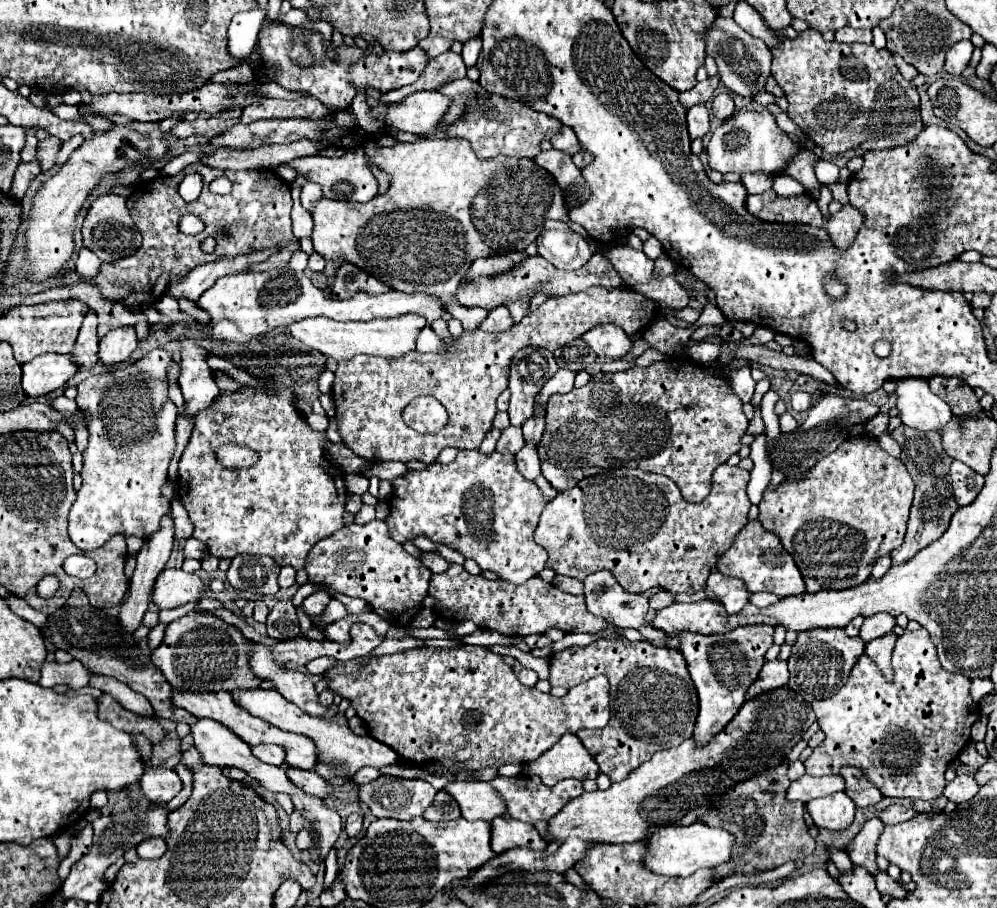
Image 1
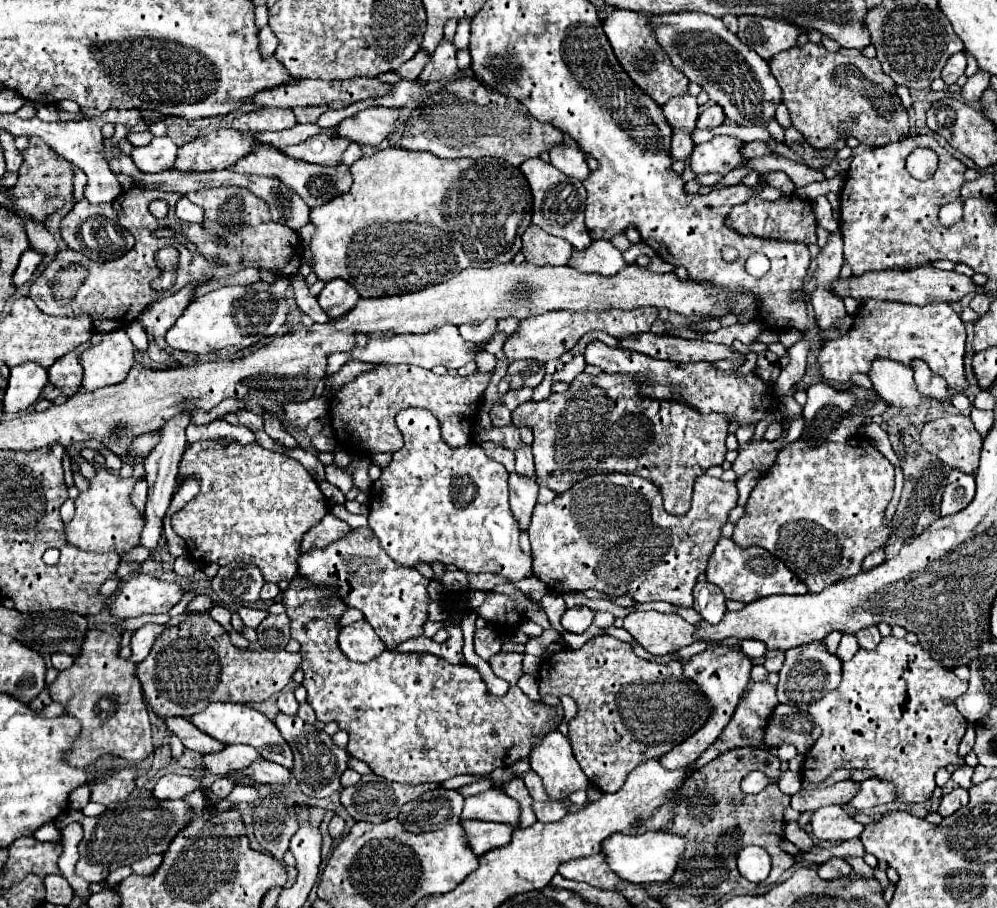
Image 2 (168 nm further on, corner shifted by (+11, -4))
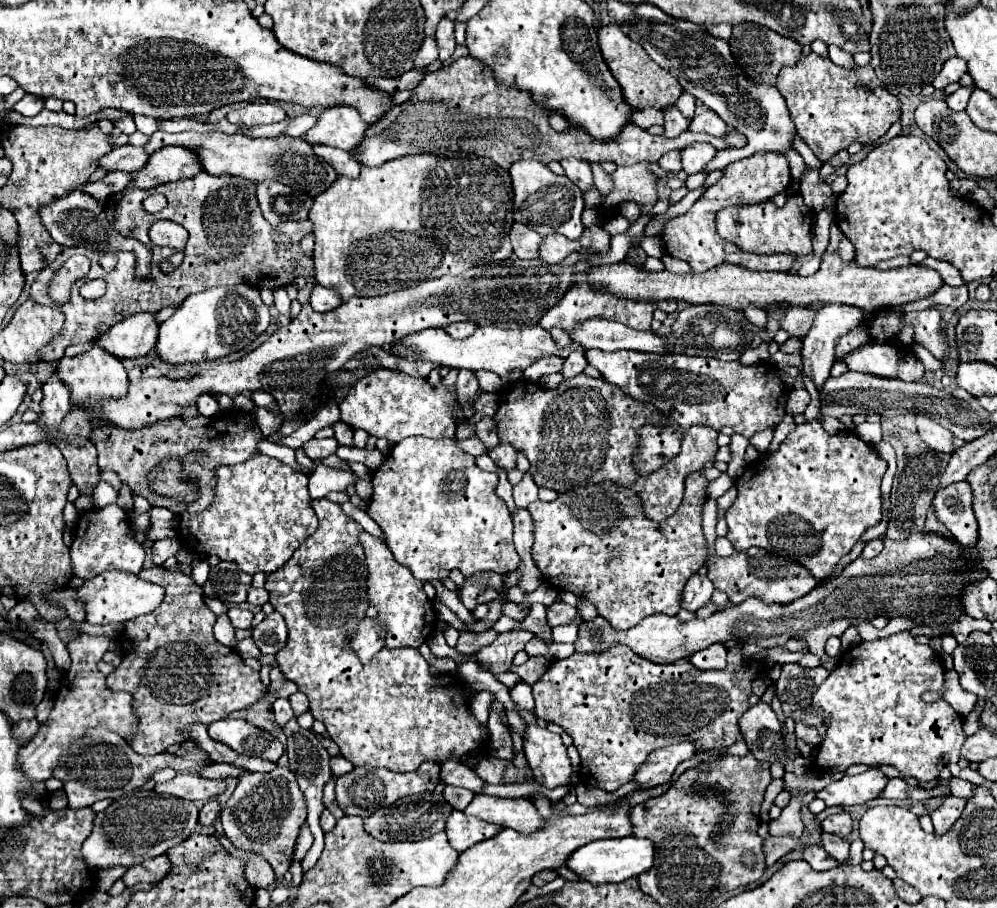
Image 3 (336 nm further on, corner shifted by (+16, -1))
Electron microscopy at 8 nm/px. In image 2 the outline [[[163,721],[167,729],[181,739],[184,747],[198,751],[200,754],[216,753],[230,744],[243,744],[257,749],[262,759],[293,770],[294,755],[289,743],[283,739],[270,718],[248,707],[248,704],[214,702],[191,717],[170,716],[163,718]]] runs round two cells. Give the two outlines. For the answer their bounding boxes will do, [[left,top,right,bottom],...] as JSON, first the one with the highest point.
[[188,702,294,770],[163,716,226,755]]

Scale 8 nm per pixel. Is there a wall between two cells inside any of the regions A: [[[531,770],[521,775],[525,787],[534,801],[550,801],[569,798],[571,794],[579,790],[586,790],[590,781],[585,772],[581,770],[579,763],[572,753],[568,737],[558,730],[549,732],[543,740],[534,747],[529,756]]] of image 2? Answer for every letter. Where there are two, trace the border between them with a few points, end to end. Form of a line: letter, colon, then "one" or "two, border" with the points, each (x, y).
A: two, border (531, 770), (540, 778), (544, 792), (550, 799)

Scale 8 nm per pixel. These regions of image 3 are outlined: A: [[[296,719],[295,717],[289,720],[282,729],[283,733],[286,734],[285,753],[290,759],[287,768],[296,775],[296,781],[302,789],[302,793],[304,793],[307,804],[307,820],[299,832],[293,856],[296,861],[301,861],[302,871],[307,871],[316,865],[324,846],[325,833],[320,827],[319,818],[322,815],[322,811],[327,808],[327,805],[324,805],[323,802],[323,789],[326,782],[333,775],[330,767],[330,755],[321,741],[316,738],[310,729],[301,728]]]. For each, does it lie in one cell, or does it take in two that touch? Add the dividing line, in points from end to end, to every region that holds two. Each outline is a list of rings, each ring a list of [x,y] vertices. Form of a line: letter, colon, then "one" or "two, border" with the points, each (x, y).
A: two, border (306, 822), (311, 833), (312, 843), (301, 860)

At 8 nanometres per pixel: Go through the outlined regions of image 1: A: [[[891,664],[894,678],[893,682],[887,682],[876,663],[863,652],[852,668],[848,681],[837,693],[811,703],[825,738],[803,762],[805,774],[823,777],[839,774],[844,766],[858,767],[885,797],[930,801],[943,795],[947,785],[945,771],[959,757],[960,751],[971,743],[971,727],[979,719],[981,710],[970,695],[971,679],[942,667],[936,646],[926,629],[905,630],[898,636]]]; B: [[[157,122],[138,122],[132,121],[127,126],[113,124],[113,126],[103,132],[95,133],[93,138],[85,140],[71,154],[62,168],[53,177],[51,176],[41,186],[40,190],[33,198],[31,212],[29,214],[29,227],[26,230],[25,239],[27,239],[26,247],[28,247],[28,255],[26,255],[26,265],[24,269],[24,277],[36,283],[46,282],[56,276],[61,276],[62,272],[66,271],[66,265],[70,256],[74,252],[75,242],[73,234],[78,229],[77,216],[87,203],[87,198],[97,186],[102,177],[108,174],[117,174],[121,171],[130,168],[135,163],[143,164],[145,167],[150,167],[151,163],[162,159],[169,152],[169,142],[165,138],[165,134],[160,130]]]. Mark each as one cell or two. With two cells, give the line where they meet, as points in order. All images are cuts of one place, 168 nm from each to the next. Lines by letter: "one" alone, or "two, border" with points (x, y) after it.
A: one
B: one

